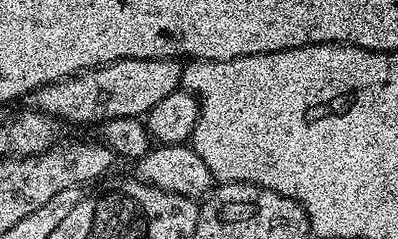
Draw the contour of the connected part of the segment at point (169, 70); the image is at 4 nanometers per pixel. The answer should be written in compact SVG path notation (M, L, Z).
M149 58L148 60L116 60L107 66L95 66L93 70L83 70L73 78L61 78L47 86L41 86L32 95L33 105L44 114L52 114L55 118L66 122L95 122L101 124L109 118L133 118L145 116L150 113L164 96L168 96L173 90L179 89L182 84L183 63L177 58Z

